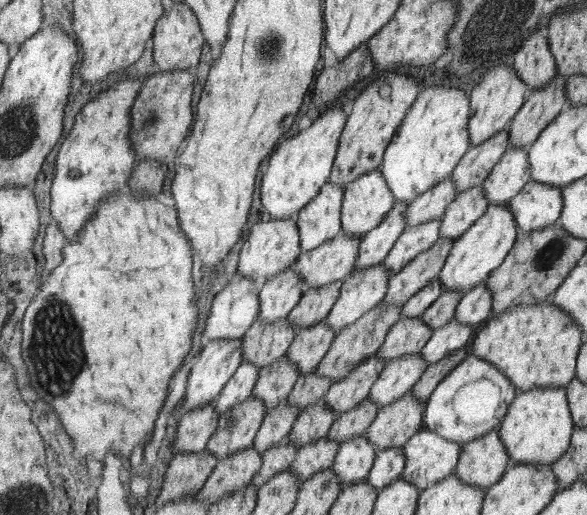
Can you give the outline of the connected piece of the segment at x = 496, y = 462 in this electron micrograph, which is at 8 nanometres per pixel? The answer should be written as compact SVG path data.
M498 428L464 445L455 474L462 483L487 490L502 481L511 464L511 456L500 439Z

